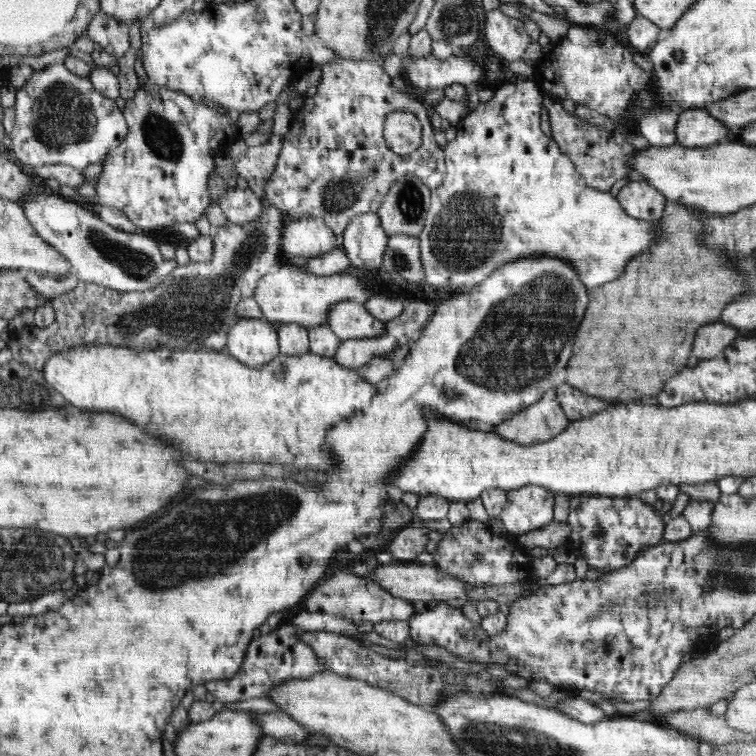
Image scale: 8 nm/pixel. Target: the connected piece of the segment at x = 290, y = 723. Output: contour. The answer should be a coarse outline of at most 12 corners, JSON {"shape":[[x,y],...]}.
{"shape":[[284,711],[261,712],[264,736],[288,744],[312,735]]}

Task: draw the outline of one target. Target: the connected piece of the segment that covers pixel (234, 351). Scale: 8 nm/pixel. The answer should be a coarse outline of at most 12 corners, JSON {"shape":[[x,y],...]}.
{"shape":[[240,319],[226,347],[257,369],[278,356],[278,331],[264,319]]}

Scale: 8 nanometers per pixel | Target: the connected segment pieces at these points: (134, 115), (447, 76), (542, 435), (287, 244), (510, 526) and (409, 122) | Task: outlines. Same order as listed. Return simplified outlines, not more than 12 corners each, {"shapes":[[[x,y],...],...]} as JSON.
{"shapes":[[[154,85],[125,100],[96,202],[194,224],[237,118]],[[464,55],[412,57],[408,80],[419,94],[480,82],[482,67]],[[556,389],[496,425],[521,445],[552,440],[572,422]],[[324,219],[286,222],[285,254],[312,259],[336,247]],[[507,492],[499,518],[510,537],[554,522],[555,494]],[[393,109],[384,120],[388,149],[404,158],[422,146],[413,113]]]}

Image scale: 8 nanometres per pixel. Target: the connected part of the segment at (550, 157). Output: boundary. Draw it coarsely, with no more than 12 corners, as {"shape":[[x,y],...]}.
{"shape":[[535,79],[454,126],[430,290],[563,257],[592,290],[659,239],[540,127]]}

